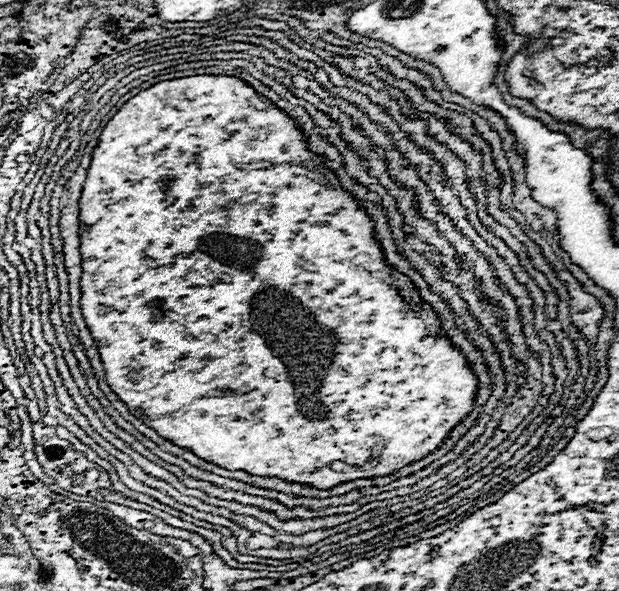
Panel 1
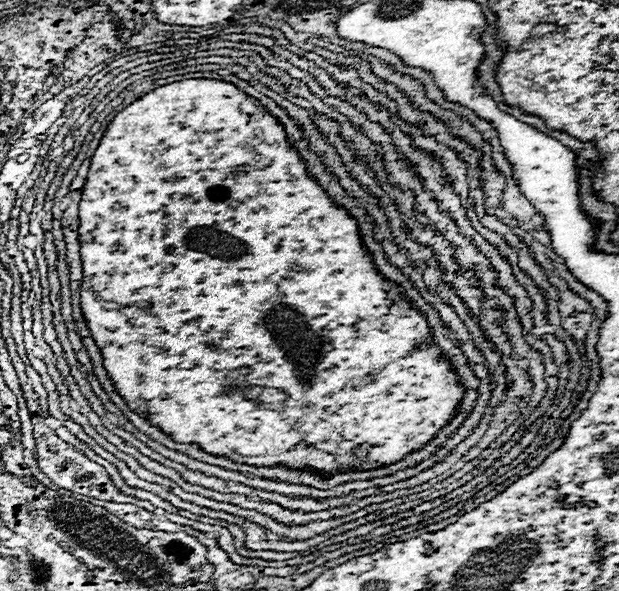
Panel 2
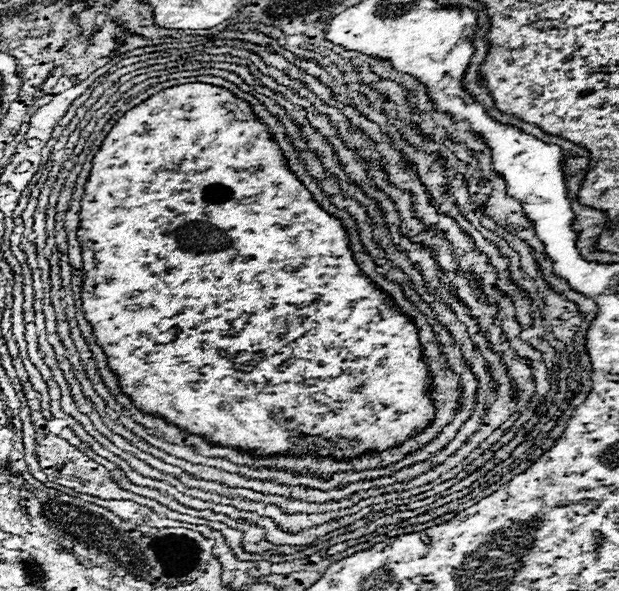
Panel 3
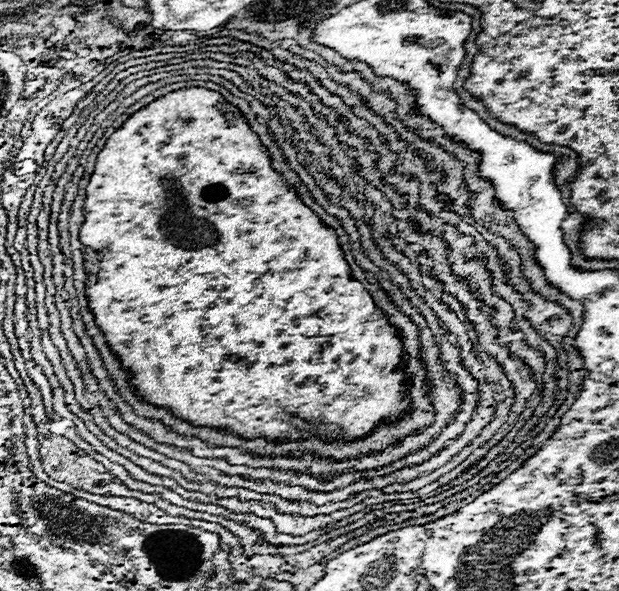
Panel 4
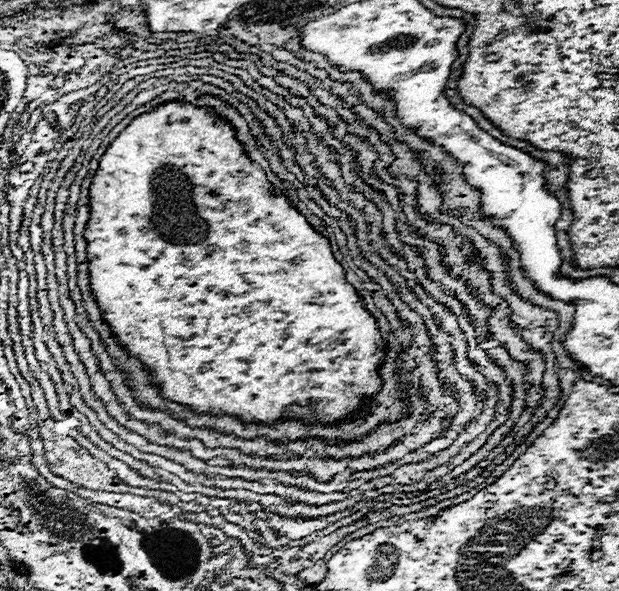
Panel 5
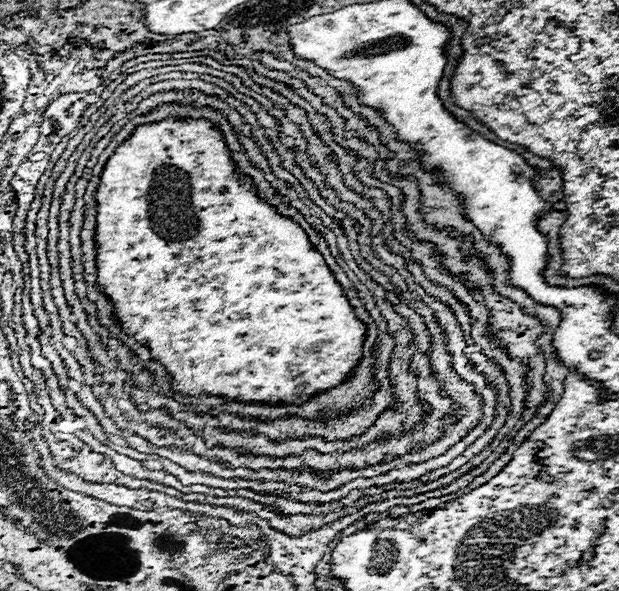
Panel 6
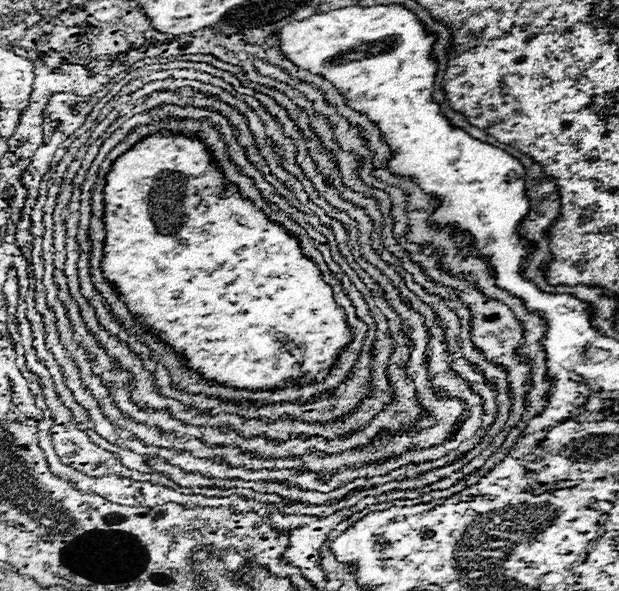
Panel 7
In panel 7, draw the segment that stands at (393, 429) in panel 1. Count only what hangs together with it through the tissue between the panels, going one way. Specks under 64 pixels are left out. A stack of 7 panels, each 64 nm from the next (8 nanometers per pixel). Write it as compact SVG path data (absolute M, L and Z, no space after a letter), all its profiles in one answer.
M168 132L150 136L150 138L142 140L142 142L138 142L130 152L122 154L122 156L114 162L110 174L106 176L104 206L106 206L106 208L104 208L104 222L106 222L106 246L104 246L104 252L106 252L106 256L104 256L104 260L102 260L104 276L106 276L110 282L114 282L114 286L116 286L118 292L122 294L122 300L126 302L126 306L128 306L144 324L148 324L148 326L152 328L152 332L160 334L162 340L166 340L166 342L172 344L178 352L182 352L182 354L188 358L188 366L190 366L192 370L202 372L204 378L208 378L208 380L212 378L212 380L216 380L216 382L220 382L220 384L228 384L228 386L234 386L234 388L252 388L252 390L256 390L256 388L272 388L272 386L286 386L286 384L290 384L290 382L304 384L304 380L306 380L306 382L310 382L310 380L322 380L322 378L328 374L330 366L334 364L334 358L332 358L332 362L328 362L328 354L332 354L332 350L342 350L342 346L346 346L346 344L350 342L352 334L350 334L350 330L348 330L348 326L346 326L346 322L344 322L344 310L336 306L336 302L334 302L334 298L332 298L332 290L330 290L328 284L322 282L322 276L320 276L318 268L316 268L310 260L306 260L306 258L302 256L300 244L296 242L296 238L288 236L278 224L268 222L268 218L264 216L264 212L256 210L248 200L242 200L236 188L230 188L230 186L224 184L224 176L210 164L210 154L206 152L206 146L204 146L202 142L198 142L198 140L188 140L188 138L184 138L184 136L172 136L172 134L168 134Z

